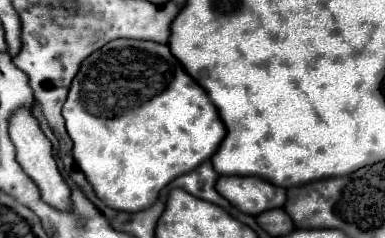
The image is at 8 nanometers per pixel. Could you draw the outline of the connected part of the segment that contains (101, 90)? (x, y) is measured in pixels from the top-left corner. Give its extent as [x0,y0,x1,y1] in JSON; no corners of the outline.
[63,39,225,211]

